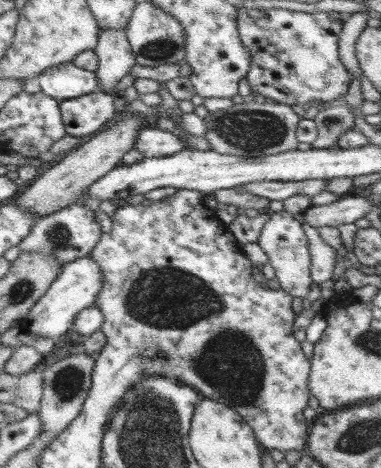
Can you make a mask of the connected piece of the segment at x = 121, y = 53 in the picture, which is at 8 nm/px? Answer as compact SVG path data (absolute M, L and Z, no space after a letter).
M103 30L99 32L94 48L98 58L97 75L99 89L107 94L115 92L119 81L136 65L132 48L125 38L124 30Z

